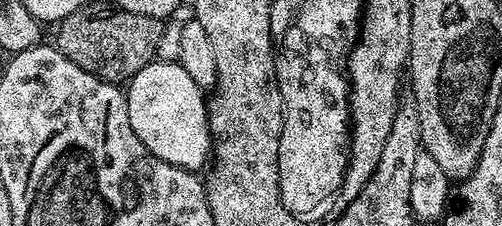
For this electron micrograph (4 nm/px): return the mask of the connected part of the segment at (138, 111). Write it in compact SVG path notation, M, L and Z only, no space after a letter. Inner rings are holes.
M160 61L149 62L146 68L138 71L127 83L130 128L134 128L134 136L138 136L138 140L146 144L148 153L158 156L158 160L166 160L166 164L174 164L183 170L200 172L204 165L204 169L209 165L210 155L213 153L205 91L198 84L194 84L194 80L190 80L190 72L186 72L186 68L182 68L179 61Z

